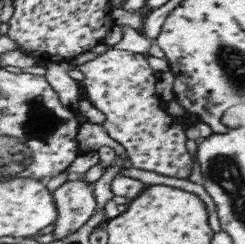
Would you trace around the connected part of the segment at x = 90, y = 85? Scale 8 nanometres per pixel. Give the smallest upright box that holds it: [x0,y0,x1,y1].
[69,48,195,179]

